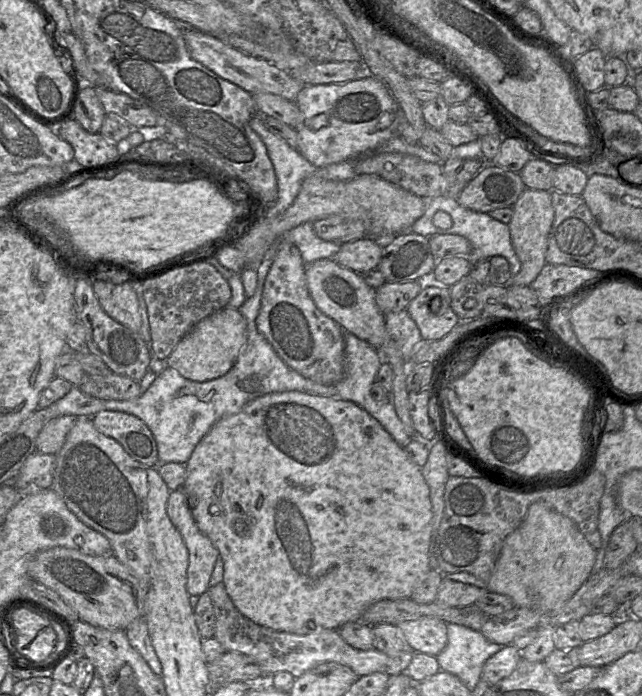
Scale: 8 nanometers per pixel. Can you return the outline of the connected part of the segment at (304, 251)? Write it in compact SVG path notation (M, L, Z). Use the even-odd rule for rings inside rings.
M313 222L298 225L285 232L280 239L290 241L299 249L305 265L321 259L334 258L341 245L319 238L314 232Z

